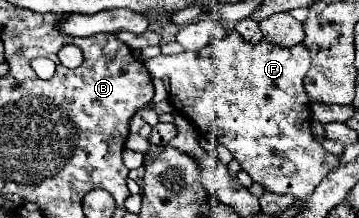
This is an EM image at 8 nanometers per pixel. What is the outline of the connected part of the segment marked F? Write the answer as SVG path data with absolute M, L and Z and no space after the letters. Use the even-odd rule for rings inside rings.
M236 30L226 38L214 40L200 52L182 52L176 55L160 54L146 60L146 68L154 78L170 78L170 104L186 116L206 140L216 140L226 146L238 160L240 168L250 174L254 182L274 194L290 194L298 200L312 194L312 190L326 178L328 172L340 166L340 156L326 152L312 134L312 110L304 92L302 80L310 70L310 54L304 44L290 48L272 46L260 40L256 44L244 42Z

